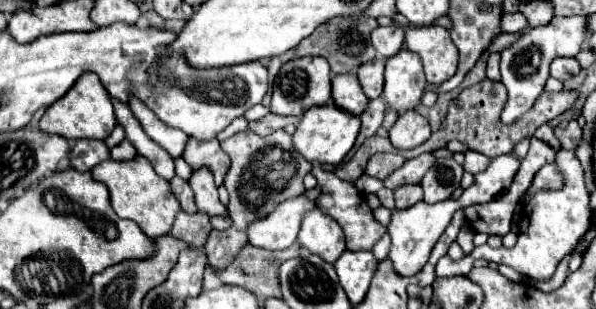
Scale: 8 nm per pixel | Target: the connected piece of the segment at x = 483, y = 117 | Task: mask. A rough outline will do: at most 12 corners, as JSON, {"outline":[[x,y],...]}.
{"outline":[[483,79],[451,101],[419,147],[461,141],[487,157],[511,151],[575,105],[579,91],[543,91],[513,125],[499,121],[507,90]]}

